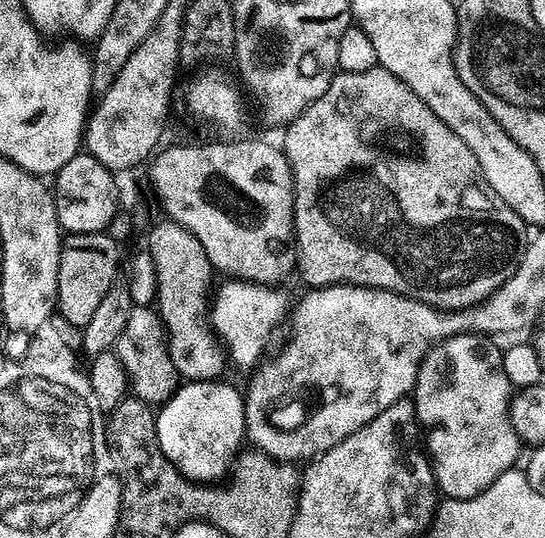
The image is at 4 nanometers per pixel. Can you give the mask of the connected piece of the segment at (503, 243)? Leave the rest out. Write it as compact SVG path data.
M377 66L365 73L336 74L329 89L325 89L325 93L321 93L321 97L310 103L292 123L286 124L283 133L281 150L287 156L295 182L293 243L297 248L297 275L308 283L308 288L353 283L357 287L376 287L382 291L407 295L436 307L438 311L461 311L484 303L519 268L523 249L529 242L527 224L517 217L517 213L513 213L513 209L509 209L509 205L505 205L505 201L501 201L501 197L497 197L497 193L493 193L469 145L465 145L465 141L461 141L461 137L457 137L457 133L453 133L453 129L449 129L449 125L445 125L445 121L441 121L441 117L437 117L437 113L433 113L433 109L429 109L429 105L425 105L425 101L421 101L413 89L409 89L409 85L405 85L405 81L393 77L393 73L384 67Z

